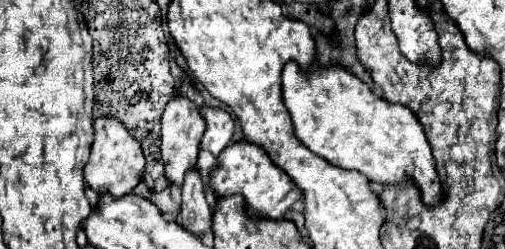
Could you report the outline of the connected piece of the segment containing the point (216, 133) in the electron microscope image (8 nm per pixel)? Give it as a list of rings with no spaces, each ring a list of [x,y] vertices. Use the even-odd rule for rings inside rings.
[[[200,107],[200,113],[206,119],[206,131],[200,147],[218,155],[230,143],[230,137],[234,133],[234,121],[224,109],[216,107]]]

